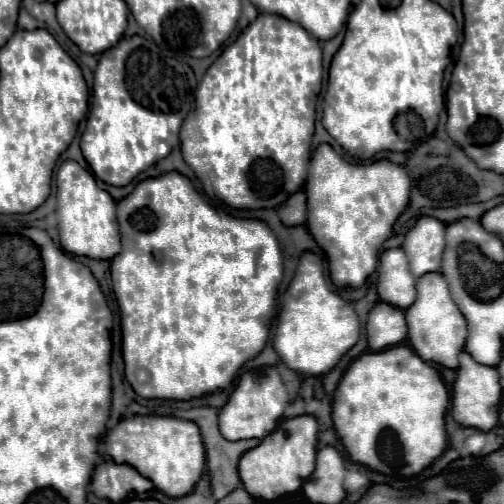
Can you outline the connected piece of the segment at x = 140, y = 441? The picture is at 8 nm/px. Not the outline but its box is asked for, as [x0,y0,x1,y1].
[105,416,205,498]

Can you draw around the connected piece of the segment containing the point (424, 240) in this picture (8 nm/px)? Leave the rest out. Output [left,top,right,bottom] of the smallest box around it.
[403,216,445,276]

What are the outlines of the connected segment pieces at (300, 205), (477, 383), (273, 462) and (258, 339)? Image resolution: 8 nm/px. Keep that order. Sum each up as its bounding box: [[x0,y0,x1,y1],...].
[[277,192,305,226],[451,352,503,432],[239,416,317,500],[110,172,283,400]]

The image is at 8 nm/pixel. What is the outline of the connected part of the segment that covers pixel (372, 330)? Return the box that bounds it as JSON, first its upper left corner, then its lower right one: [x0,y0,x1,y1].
[367,302,407,352]

